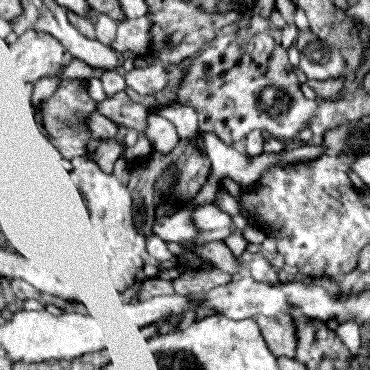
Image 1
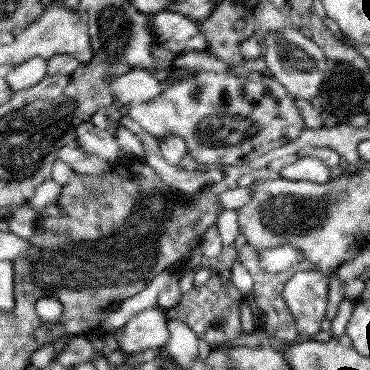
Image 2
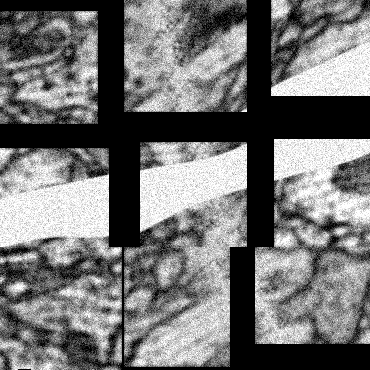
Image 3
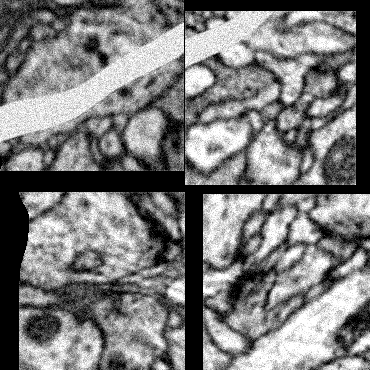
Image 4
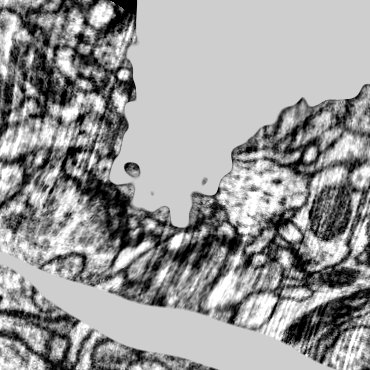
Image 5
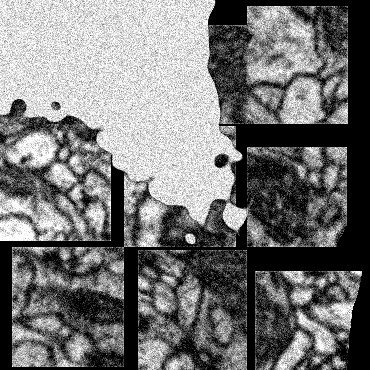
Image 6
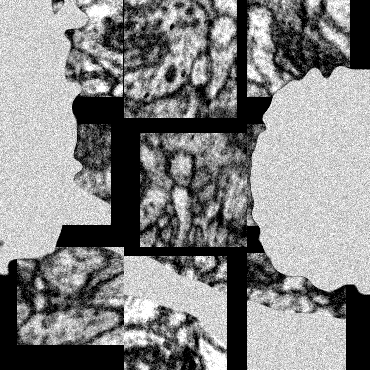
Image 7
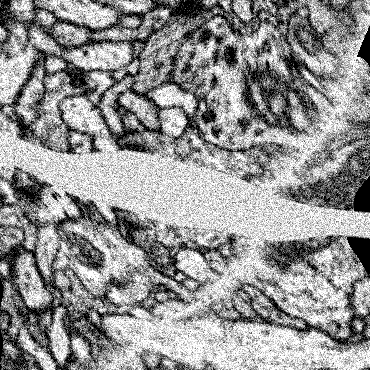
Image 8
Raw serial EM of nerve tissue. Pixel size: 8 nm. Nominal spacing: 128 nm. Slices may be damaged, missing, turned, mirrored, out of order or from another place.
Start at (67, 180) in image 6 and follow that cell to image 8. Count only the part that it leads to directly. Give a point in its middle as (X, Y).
(214, 259)

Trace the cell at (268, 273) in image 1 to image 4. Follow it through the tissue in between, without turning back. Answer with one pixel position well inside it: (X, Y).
(132, 322)

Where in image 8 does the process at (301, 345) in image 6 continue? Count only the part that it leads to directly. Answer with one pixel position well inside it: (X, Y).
(30, 286)

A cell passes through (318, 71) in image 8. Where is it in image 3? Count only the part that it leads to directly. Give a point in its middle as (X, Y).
(45, 45)

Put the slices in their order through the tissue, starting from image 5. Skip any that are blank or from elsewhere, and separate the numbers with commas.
5, 4, 3, 1, 8, 7, 2, 6

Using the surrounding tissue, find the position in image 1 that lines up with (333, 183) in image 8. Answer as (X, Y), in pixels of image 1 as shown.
(321, 163)

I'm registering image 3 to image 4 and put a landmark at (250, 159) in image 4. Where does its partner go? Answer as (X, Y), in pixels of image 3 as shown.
(242, 72)

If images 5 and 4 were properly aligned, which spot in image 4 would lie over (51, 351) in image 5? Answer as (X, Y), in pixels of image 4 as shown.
(120, 306)

